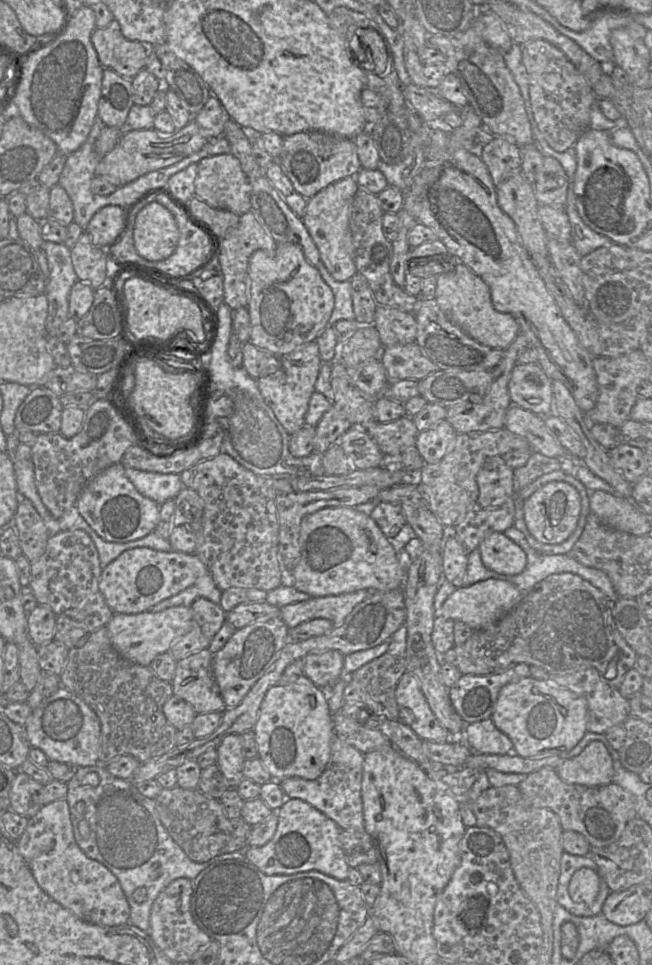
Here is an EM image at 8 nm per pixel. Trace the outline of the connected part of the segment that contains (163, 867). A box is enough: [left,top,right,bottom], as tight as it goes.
[65,763,222,932]

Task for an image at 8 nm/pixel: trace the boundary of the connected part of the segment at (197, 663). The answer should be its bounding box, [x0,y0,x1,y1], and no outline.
[171,649,227,714]

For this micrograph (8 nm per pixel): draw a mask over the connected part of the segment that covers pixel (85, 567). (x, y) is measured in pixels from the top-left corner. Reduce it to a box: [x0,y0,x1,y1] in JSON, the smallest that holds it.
[28,531,115,633]

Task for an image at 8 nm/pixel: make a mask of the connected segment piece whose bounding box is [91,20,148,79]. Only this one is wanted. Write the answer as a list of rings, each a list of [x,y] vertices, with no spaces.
[[[113,20],[105,28],[96,28],[91,42],[104,68],[129,79],[145,69],[148,50],[142,43],[127,39],[117,21]]]

